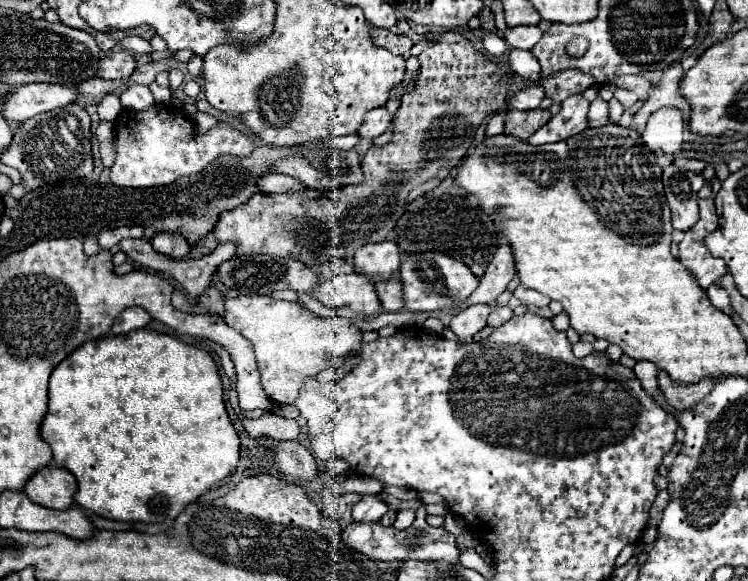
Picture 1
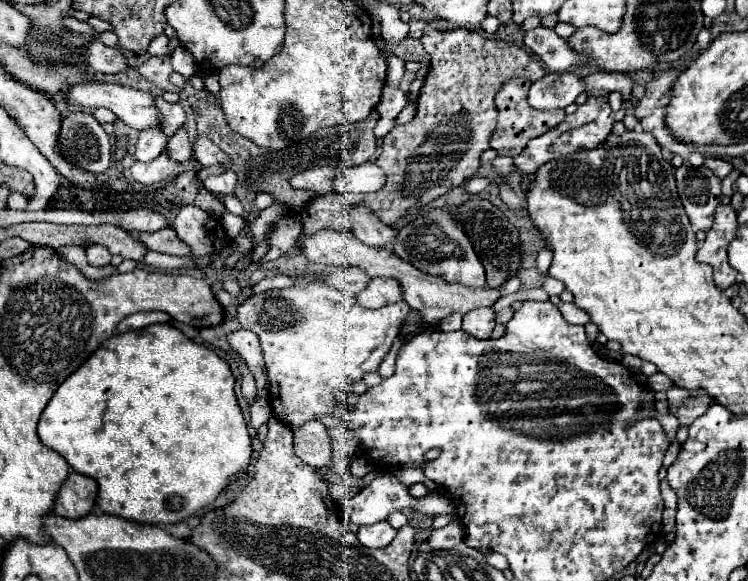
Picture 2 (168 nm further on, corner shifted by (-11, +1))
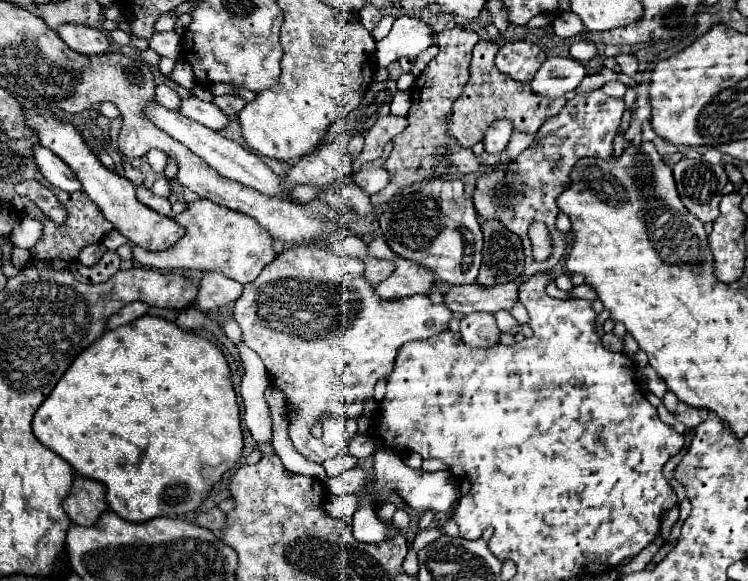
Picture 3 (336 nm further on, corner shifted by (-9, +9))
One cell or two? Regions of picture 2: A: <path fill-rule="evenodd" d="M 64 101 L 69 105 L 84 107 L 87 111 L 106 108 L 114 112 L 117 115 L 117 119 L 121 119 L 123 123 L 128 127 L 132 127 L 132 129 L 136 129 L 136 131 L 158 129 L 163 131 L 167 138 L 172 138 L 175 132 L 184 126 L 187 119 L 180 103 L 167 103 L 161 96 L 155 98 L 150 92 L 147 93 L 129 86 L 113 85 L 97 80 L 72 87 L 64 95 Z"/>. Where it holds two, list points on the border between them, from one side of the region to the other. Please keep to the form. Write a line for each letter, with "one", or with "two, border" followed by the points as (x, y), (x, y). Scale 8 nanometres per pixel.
A: two, border (155, 98), (154, 104), (160, 114), (162, 130)

